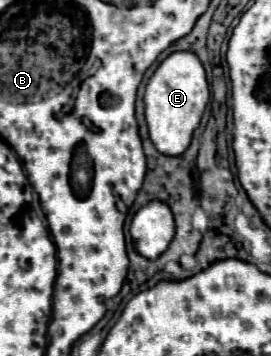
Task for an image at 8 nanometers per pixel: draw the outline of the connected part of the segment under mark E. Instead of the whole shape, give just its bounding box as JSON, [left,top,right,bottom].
[144,51,210,157]

